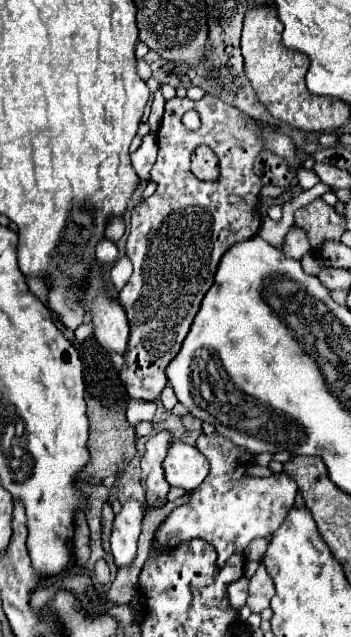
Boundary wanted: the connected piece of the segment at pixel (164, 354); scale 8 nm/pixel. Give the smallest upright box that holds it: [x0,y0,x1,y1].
[119,95,263,401]

